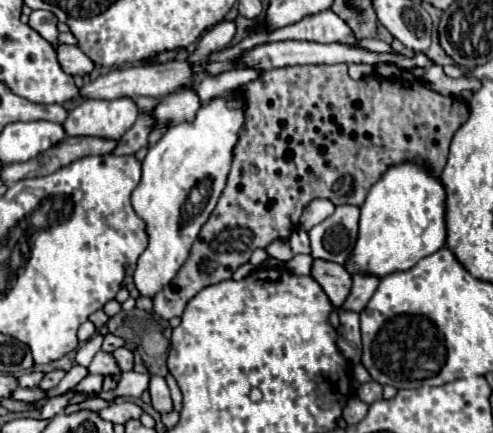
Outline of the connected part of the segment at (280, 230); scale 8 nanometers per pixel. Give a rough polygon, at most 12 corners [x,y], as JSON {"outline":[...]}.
{"outline":[[347,64],[271,68],[171,320],[315,198],[439,176],[469,106]]}

